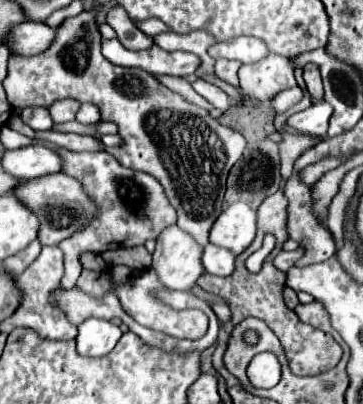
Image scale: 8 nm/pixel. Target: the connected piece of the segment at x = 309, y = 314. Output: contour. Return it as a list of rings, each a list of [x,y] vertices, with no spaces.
[[[318,301],[308,303],[308,305],[298,305],[294,311],[298,313],[298,317],[300,317],[302,323],[308,323],[308,325],[312,325],[312,327],[316,327],[316,329],[322,329],[322,331],[330,333],[336,341],[342,339],[342,337],[340,337],[340,335],[330,327],[328,315],[326,315],[326,311],[322,309],[322,305],[320,305]]]

